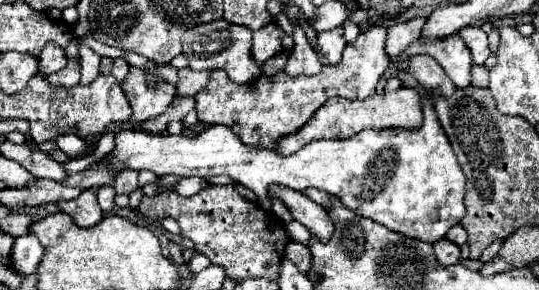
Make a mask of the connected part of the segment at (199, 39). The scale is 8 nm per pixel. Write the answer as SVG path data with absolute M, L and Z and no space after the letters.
M224 18L214 22L196 24L182 36L182 54L190 60L192 70L224 70L236 84L248 84L260 76L260 64L250 58L252 32L244 26L230 24Z

